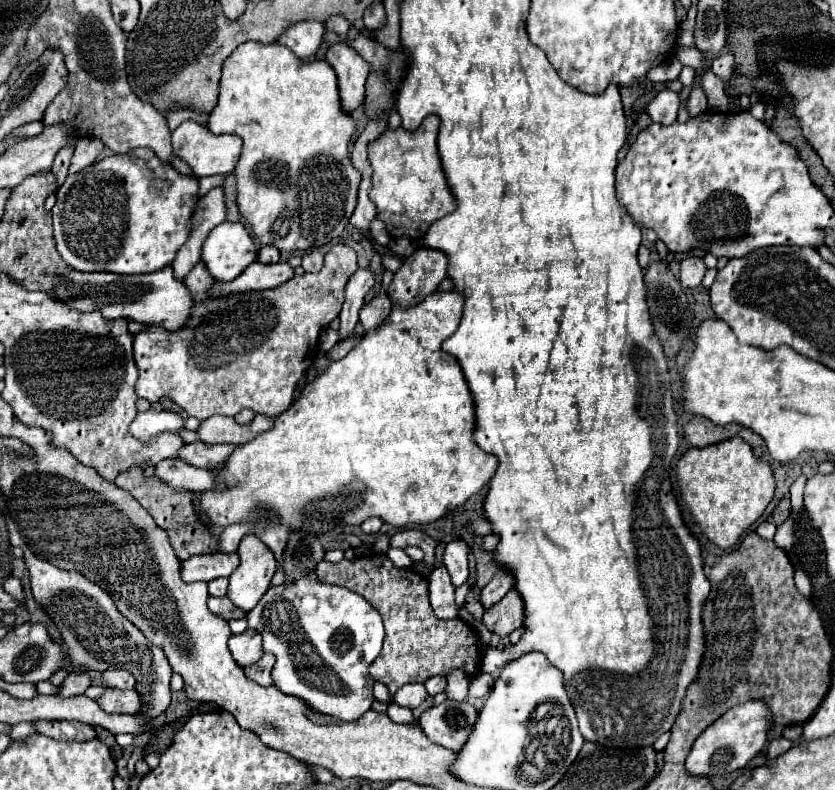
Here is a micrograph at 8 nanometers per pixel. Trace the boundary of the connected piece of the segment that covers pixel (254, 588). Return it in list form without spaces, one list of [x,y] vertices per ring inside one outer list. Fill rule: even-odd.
[[[247,534],[241,540],[237,554],[241,564],[229,578],[227,596],[237,608],[249,612],[267,592],[269,582],[277,570],[277,560],[255,534]]]

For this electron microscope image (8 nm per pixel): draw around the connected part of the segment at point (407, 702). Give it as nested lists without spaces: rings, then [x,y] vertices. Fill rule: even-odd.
[[[407,684],[407,686],[403,686],[403,688],[395,694],[393,702],[399,704],[399,706],[405,706],[405,708],[415,710],[415,708],[419,708],[419,706],[425,702],[427,696],[429,696],[429,694],[427,694],[427,690],[425,690],[423,684]]]

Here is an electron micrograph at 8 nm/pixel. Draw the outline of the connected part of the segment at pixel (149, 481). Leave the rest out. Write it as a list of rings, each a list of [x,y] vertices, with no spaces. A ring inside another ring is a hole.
[[[133,466],[133,470],[125,470],[115,478],[115,484],[123,490],[127,490],[129,494],[133,494],[133,498],[137,498],[137,502],[153,516],[153,520],[165,528],[169,532],[171,544],[177,552],[177,556],[181,560],[187,560],[195,554],[207,554],[207,552],[215,552],[217,550],[217,542],[219,538],[209,530],[209,526],[199,518],[199,514],[195,512],[193,506],[193,492],[189,490],[173,490],[171,486],[165,486],[165,482],[157,480],[157,476],[145,476],[145,470],[141,466]]]

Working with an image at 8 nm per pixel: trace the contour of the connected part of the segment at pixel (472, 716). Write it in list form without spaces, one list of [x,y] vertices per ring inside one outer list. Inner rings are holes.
[[[445,700],[443,704],[425,710],[419,718],[419,726],[431,742],[459,752],[473,732],[477,714],[479,710],[469,702]]]

